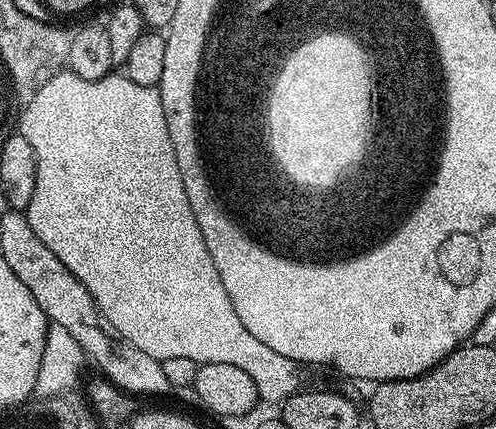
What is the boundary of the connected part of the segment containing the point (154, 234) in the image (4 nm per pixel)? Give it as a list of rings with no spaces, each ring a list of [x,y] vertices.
[[[69,70],[58,72],[41,81],[34,92],[27,108],[17,121],[17,131],[32,144],[35,150],[36,178],[31,202],[24,209],[32,230],[36,230],[36,238],[72,270],[98,304],[103,317],[114,316],[113,331],[125,343],[136,346],[140,350],[150,352],[152,358],[163,361],[168,358],[192,358],[197,364],[208,362],[232,362],[239,370],[244,370],[252,382],[256,382],[259,401],[266,400],[274,406],[281,405],[292,393],[303,387],[302,372],[299,361],[284,358],[284,354],[276,354],[276,350],[264,346],[260,338],[250,333],[240,322],[240,314],[232,306],[232,298],[228,298],[228,290],[224,290],[224,282],[220,282],[220,274],[216,274],[216,262],[212,262],[212,254],[208,254],[208,246],[204,242],[204,234],[200,234],[200,226],[196,222],[196,214],[192,214],[192,206],[188,202],[188,194],[184,190],[184,178],[180,178],[180,166],[176,162],[176,150],[172,150],[172,138],[168,134],[168,122],[162,105],[162,93],[158,88],[136,86],[124,74],[111,74],[99,80],[85,80]]]

